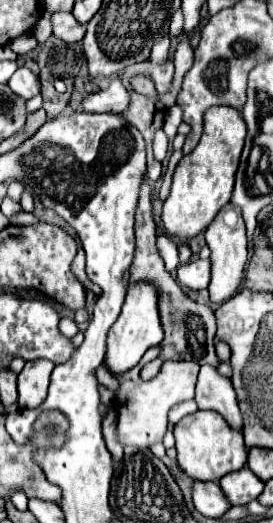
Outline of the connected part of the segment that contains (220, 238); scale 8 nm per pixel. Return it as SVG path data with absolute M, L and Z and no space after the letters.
M228 203L218 211L214 221L206 229L206 245L210 249L210 265L212 265L210 267L210 285L208 285L210 301L212 303L224 303L232 295L236 295L236 291L240 289L242 279L244 279L246 227L244 227L244 221L242 221L238 207Z

